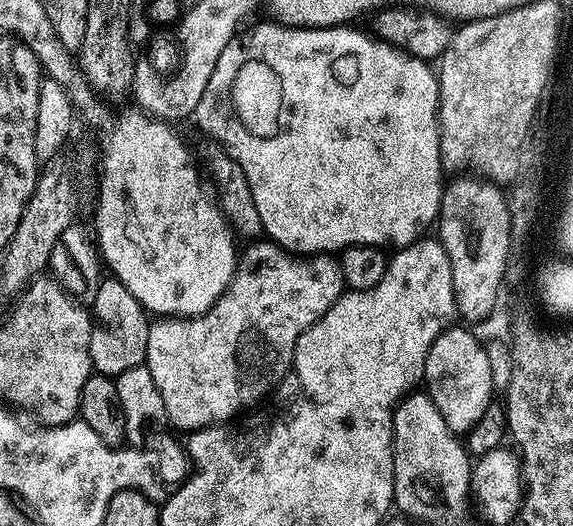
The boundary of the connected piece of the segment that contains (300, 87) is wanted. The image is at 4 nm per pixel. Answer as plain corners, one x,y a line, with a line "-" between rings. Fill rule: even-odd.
272,23
272,25
255,25
248,33
240,32
228,43
225,51
221,51
221,59
217,59
217,67
213,67
213,75
209,75
209,83
205,83
205,91
201,95
201,103
197,103
193,114
193,121
196,121
213,140
220,141
227,148
224,149
226,156
231,157
238,163
241,171
245,171
245,175
249,179
249,191
253,191
253,203
257,203
257,215
261,215
263,233
291,255
335,255
344,249
350,249
353,245
406,247
424,236
430,230
427,228
430,225
432,228
439,216
439,208
441,207
441,199
445,188
445,176
443,177
445,166
443,156
439,150
439,79
436,70
428,62
422,61
420,57
409,55
404,49
398,49
395,45
389,44
388,41
381,41
378,36
372,35
370,32
368,32
369,34
362,33
359,29
351,28
355,27
304,29
293,25

